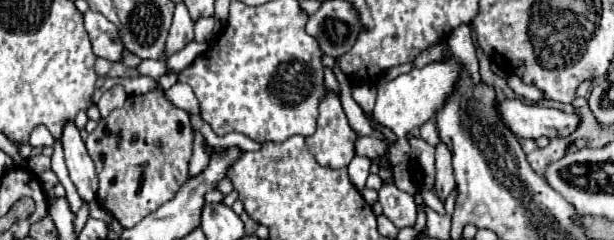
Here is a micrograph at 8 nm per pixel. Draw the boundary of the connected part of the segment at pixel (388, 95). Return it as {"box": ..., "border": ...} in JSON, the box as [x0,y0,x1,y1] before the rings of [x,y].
{"box":[373,56,461,166],"border":[[[445,56],[439,62],[431,62],[423,68],[413,68],[407,74],[401,74],[389,82],[383,82],[377,88],[377,102],[375,102],[373,118],[379,124],[391,128],[397,136],[397,142],[391,146],[391,152],[389,152],[391,166],[407,162],[411,158],[411,148],[405,140],[405,134],[409,134],[413,128],[425,124],[427,120],[431,120],[437,114],[437,110],[455,92],[459,78],[461,78],[461,62],[455,56]]]}

